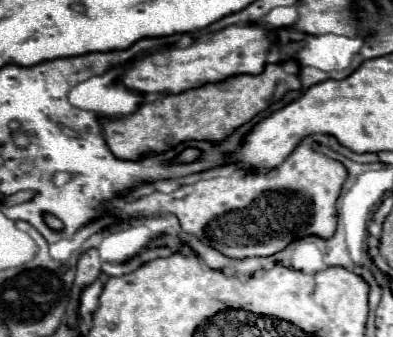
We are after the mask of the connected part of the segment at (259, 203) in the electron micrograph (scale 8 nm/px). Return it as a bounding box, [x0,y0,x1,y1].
[113,139,347,259]

